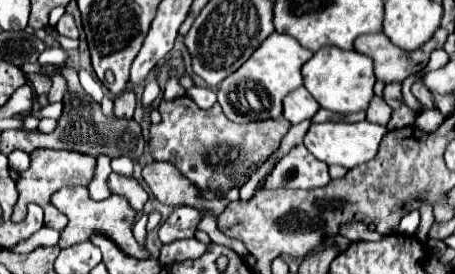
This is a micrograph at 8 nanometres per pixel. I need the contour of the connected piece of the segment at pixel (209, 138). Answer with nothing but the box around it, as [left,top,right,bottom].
[150,95,290,191]

